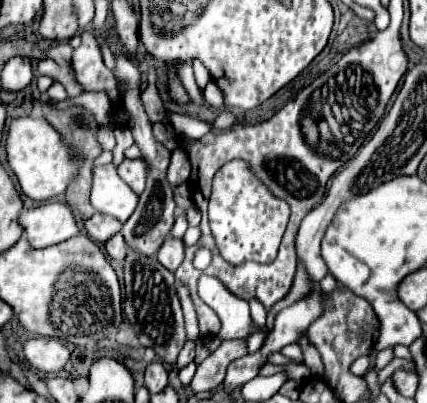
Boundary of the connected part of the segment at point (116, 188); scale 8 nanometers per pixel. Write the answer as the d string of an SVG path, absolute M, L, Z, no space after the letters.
M114 164L96 166L90 204L96 212L110 214L124 224L138 204L138 194L118 176Z

